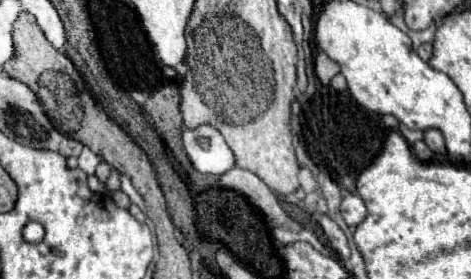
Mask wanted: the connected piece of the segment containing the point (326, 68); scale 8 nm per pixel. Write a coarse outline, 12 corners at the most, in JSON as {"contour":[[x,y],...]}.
{"contour":[[323,50],[317,52],[315,72],[321,84],[329,84],[341,70]]}

